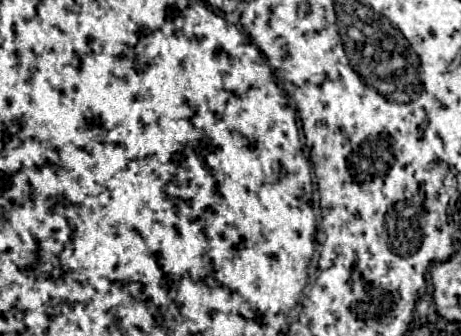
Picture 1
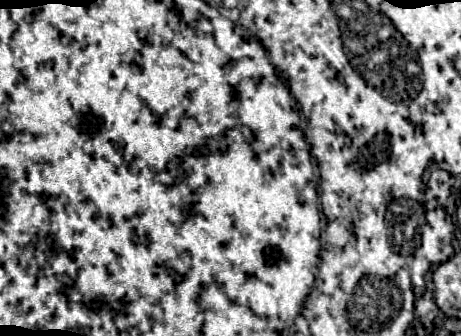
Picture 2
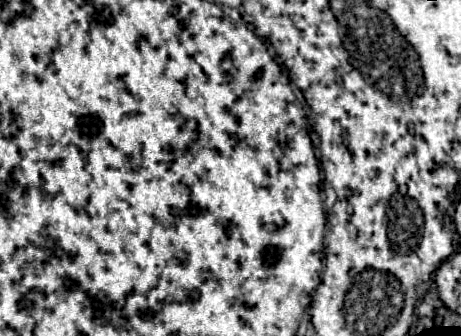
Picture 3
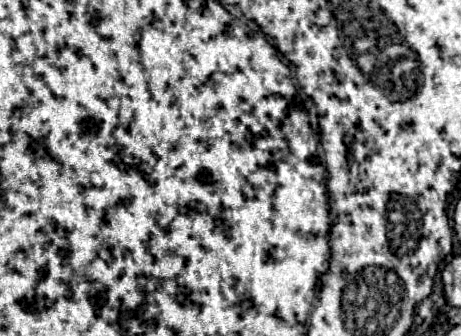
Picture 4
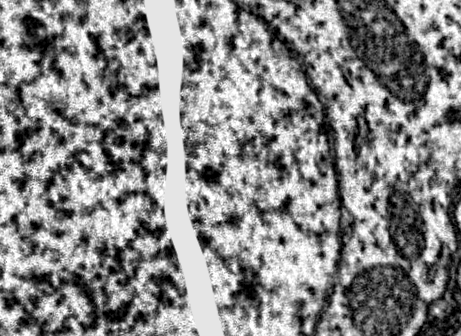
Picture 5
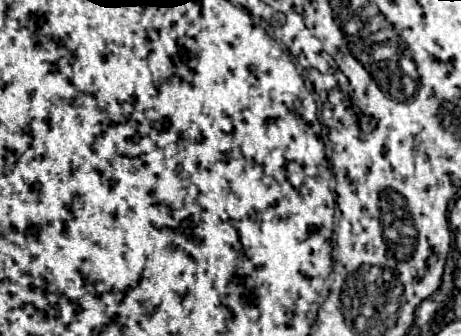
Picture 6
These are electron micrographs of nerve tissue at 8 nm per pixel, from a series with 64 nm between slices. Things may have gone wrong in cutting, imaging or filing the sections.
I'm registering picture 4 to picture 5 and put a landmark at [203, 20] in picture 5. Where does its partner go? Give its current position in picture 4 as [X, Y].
[190, 21]

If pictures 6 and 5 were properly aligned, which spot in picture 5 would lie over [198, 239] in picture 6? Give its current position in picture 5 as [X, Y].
[210, 238]

